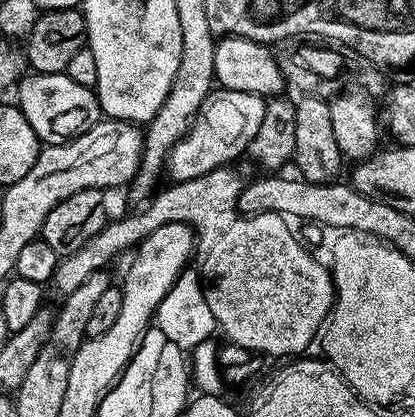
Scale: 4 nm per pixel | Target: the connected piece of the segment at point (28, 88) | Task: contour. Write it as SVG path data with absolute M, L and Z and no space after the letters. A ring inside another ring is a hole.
M25 74L18 84L20 100L18 106L21 113L30 121L30 129L40 139L41 144L66 143L77 135L84 135L92 126L101 122L102 112L96 92L86 85L78 85L67 75L37 75Z

